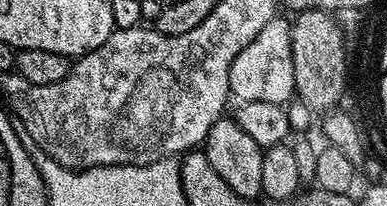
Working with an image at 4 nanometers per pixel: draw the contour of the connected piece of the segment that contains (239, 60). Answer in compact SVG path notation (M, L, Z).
M275 16L256 32L256 40L248 44L232 60L230 69L230 93L239 103L243 102L276 102L286 104L294 93L294 73L292 72L292 36L290 22Z

